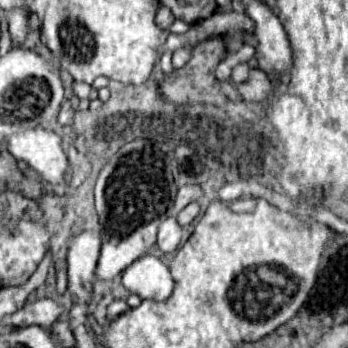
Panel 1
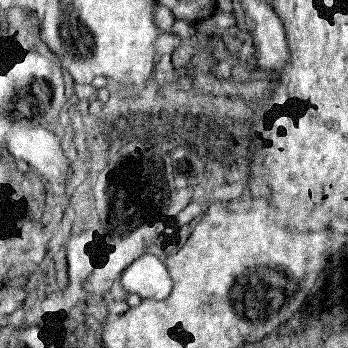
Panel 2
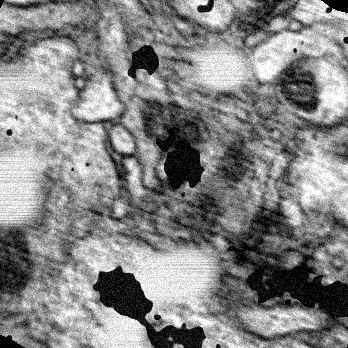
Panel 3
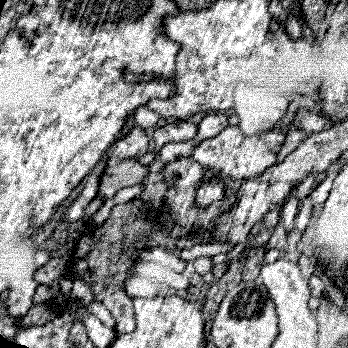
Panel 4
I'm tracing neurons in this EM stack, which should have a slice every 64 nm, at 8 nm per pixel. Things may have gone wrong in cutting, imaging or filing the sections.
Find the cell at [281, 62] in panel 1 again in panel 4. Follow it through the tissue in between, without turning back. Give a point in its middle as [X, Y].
[22, 285]

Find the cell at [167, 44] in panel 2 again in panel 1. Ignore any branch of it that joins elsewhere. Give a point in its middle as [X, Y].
[223, 21]

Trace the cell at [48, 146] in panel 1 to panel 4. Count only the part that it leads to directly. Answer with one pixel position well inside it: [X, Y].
[296, 339]

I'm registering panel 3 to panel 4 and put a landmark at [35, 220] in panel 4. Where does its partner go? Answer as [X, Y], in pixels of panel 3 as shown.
[230, 310]

